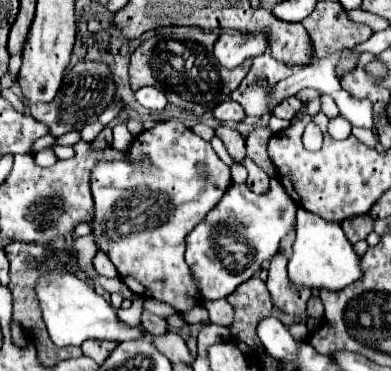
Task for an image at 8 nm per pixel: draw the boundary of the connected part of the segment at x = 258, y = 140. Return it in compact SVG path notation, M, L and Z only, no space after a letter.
M265 127L265 130L259 129L259 133L253 133L246 138L246 155L254 158L254 162L258 162L260 168L264 168L264 172L268 176L276 176L276 168L268 156L268 140L272 138L272 130Z

